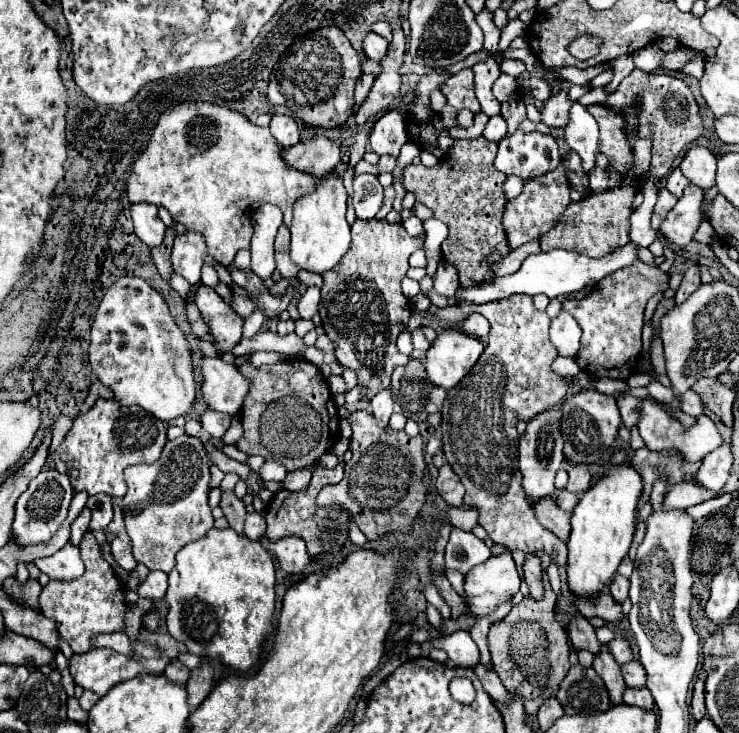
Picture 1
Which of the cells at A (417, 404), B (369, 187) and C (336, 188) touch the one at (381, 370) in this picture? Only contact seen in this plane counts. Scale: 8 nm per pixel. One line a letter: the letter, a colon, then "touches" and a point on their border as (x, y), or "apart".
A: touches (392, 372)
B: touches (365, 220)
C: touches (344, 252)

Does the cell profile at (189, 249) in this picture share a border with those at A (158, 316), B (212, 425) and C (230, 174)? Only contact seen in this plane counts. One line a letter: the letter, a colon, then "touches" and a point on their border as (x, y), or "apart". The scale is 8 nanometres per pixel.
A: apart
B: apart
C: touches (202, 237)

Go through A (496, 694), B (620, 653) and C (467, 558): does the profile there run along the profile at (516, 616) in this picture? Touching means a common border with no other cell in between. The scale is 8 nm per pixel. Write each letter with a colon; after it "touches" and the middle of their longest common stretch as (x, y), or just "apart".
A: touches (502, 683)
B: apart
C: apart

